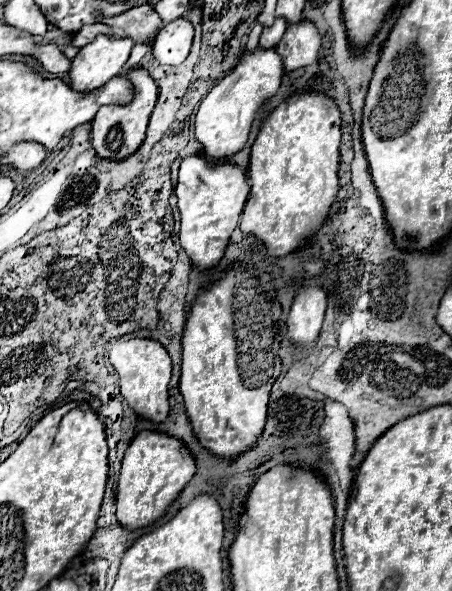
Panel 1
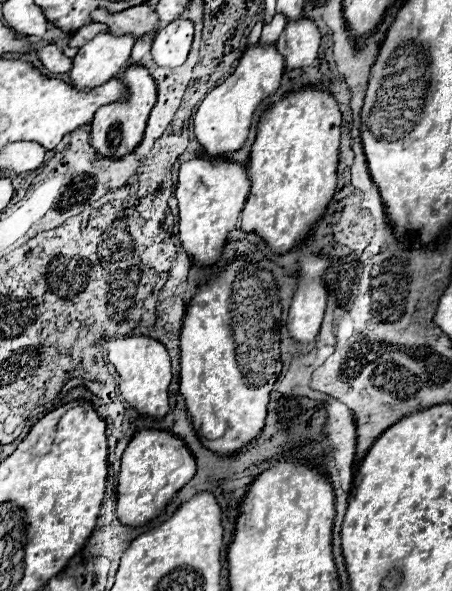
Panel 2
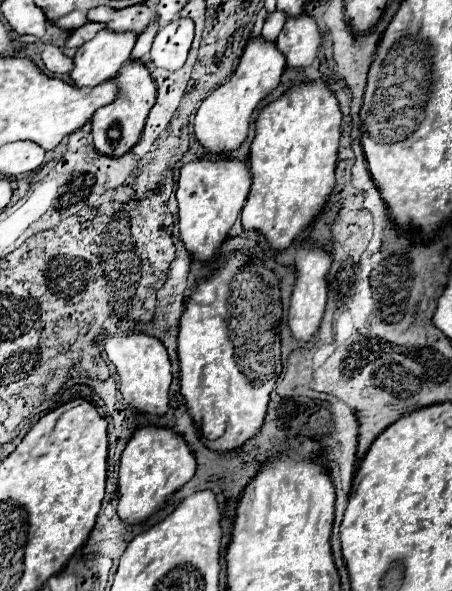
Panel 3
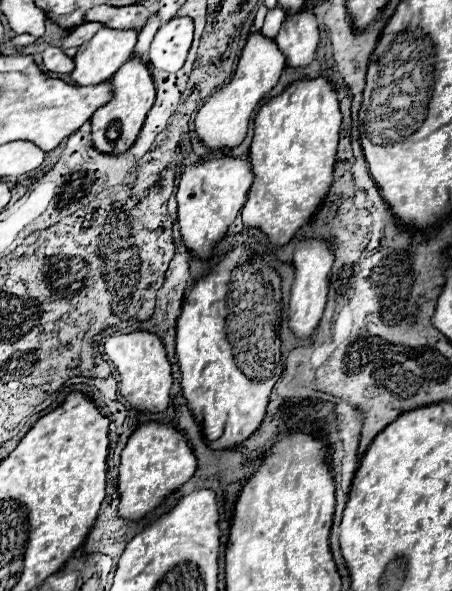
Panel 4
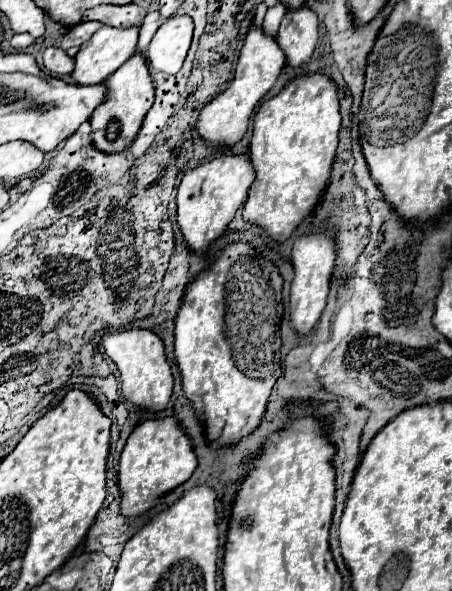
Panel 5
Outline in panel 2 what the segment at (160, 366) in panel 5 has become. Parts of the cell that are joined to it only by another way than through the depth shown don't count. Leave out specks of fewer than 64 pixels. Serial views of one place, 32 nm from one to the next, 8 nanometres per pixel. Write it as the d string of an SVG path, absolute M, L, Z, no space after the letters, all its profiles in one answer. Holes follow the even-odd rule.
M118 336L118 338L108 338L104 342L104 348L108 352L110 364L114 364L118 376L120 376L120 392L124 400L136 408L140 414L148 414L154 418L164 418L166 412L170 410L168 406L168 386L172 380L170 374L170 356L164 348L154 338L148 336Z

